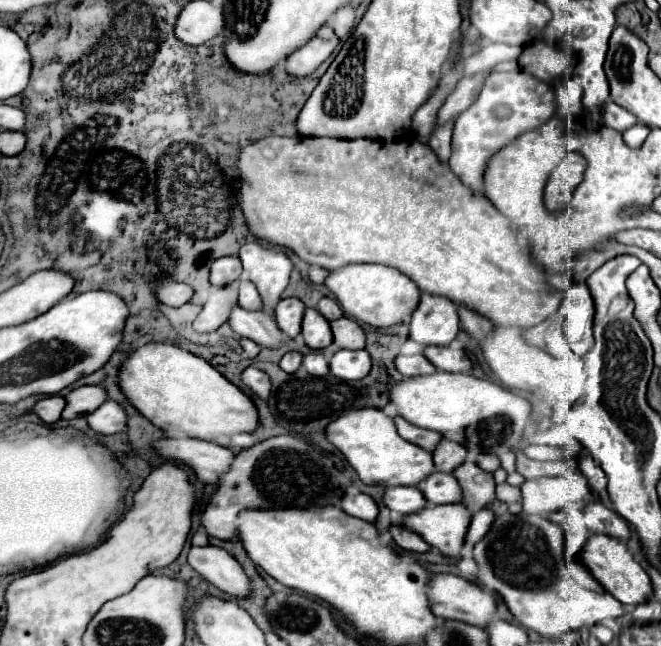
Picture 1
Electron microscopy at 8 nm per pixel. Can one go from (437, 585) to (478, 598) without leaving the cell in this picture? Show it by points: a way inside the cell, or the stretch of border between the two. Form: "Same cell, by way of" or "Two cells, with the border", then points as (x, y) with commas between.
Same cell, by way of (463, 601)

